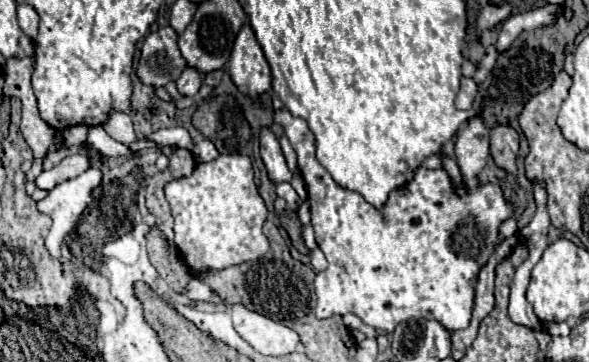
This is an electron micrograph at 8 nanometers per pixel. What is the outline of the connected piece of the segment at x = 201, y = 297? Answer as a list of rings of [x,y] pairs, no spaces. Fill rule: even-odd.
[[[190,279],[186,295],[188,295],[190,299],[196,299],[196,301],[212,301],[212,303],[218,301],[218,297],[212,293],[212,289],[206,287],[204,283],[200,283],[198,279]]]

